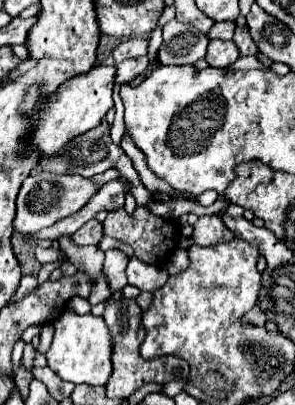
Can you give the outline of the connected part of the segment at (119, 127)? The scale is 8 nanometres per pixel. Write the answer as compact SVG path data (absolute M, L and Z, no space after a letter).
M116 84L113 89L113 101L115 107L115 118L113 121L113 125L111 127L110 137L112 141L120 145L122 136L125 132L125 124L124 124L124 106L121 99L117 99L117 94L119 94L120 90L119 84Z

